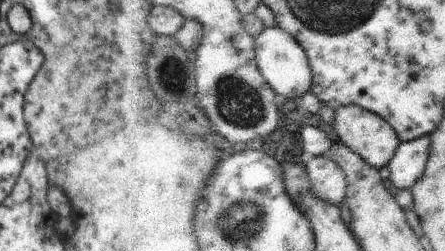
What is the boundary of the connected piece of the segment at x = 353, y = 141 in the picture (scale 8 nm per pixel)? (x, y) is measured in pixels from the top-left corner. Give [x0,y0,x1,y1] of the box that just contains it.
[333,104,403,168]

